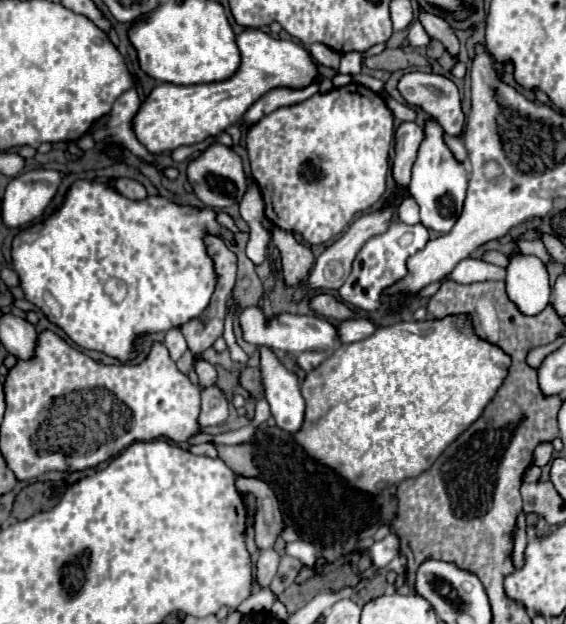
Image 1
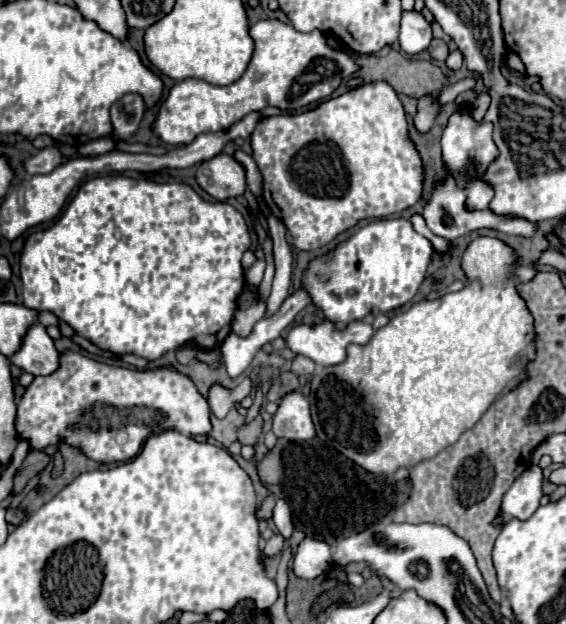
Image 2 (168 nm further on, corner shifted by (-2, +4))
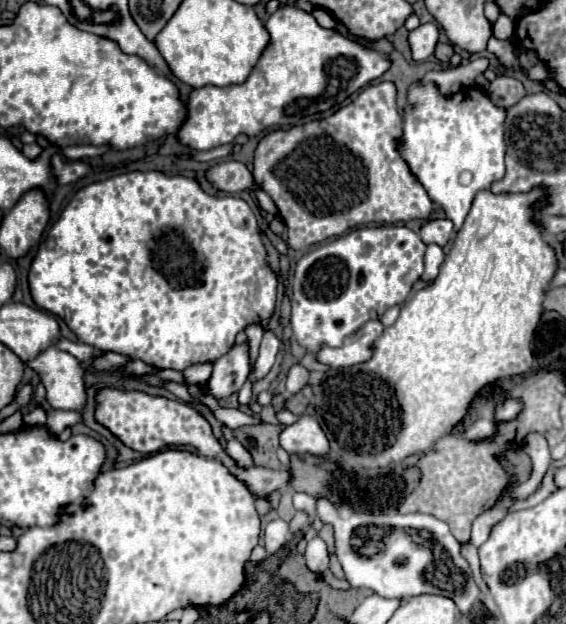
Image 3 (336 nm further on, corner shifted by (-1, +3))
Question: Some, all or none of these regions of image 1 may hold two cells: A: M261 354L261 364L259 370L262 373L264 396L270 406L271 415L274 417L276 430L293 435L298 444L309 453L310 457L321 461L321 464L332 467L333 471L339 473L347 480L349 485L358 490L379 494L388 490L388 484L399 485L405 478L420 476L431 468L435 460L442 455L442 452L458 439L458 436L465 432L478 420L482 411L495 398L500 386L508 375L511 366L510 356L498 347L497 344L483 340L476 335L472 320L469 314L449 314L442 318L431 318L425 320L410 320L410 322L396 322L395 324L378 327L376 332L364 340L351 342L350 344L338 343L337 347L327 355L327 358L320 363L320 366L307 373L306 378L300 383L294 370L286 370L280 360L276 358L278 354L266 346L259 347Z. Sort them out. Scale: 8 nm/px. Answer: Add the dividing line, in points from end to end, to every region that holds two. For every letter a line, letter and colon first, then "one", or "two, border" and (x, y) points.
A: two, border (301, 383), (300, 393), (304, 401), (304, 419), (300, 429), (293, 435)

